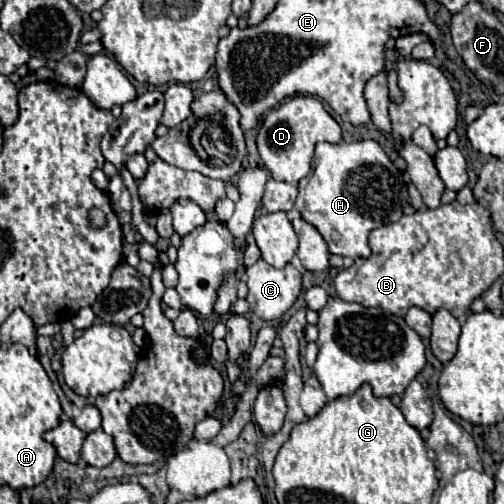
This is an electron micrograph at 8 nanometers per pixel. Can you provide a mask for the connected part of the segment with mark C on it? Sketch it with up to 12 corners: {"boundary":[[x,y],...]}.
{"boundary":[[259,259],[247,269],[251,311],[275,321],[297,301],[303,275]]}

